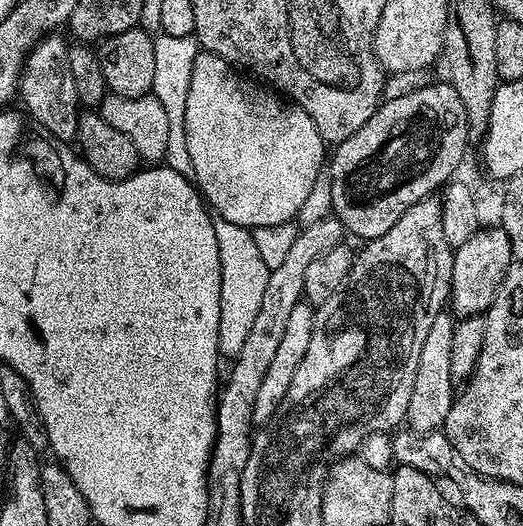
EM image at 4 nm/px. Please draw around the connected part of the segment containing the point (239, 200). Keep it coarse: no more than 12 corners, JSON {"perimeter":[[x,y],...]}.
{"perimeter":[[199,51],[192,180],[248,230],[294,221],[327,142],[299,105]]}

